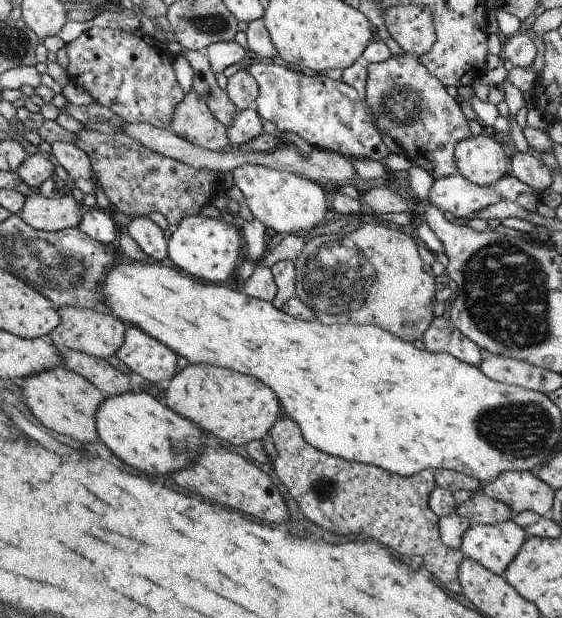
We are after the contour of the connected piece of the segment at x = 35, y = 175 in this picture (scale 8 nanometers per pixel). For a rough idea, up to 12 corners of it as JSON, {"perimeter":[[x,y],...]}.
{"perimeter":[[41,141],[17,169],[29,187],[54,173],[52,145]]}

